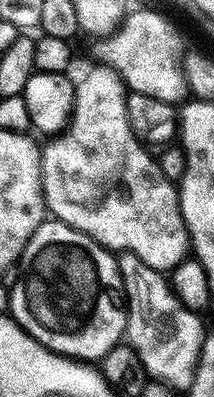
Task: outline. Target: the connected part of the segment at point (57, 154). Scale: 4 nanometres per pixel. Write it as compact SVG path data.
M92 66L88 73L76 84L76 101L72 107L72 116L68 120L63 132L53 135L48 145L43 145L40 153L40 189L44 194L45 209L55 219L63 224L69 224L74 230L86 234L94 242L98 242L103 248L108 249L113 254L130 253L137 256L146 266L155 268L157 272L167 273L169 270L177 268L181 260L185 259L190 252L190 237L188 227L184 224L184 219L180 214L180 194L177 185L173 181L167 180L162 174L159 163L151 156L149 149L134 134L134 130L128 121L126 114L126 85L111 68L107 66Z

